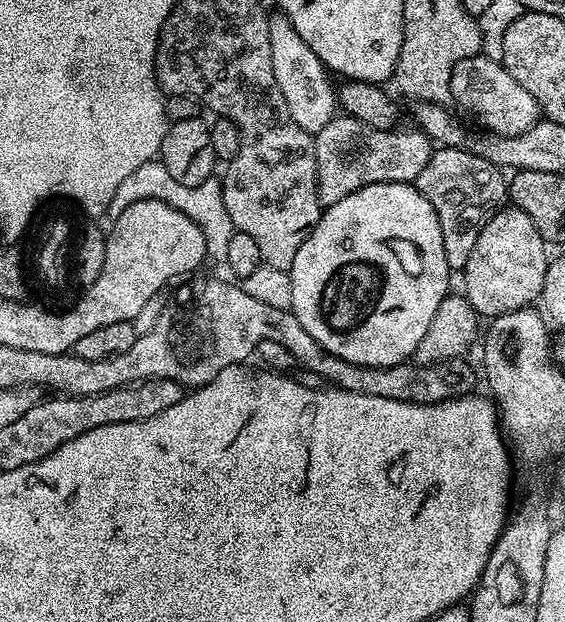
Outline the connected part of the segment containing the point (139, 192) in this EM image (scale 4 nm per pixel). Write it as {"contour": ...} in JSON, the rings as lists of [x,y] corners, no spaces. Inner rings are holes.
{"contour":[[[159,159],[147,161],[141,167],[138,167],[134,171],[134,175],[130,175],[118,187],[117,191],[114,191],[114,196],[110,199],[110,205],[107,207],[105,216],[111,222],[116,221],[119,215],[122,215],[132,203],[144,199],[158,199],[193,219],[198,223],[198,227],[206,241],[207,258],[220,264],[220,267],[227,264],[227,248],[230,247],[230,239],[233,238],[235,229],[230,215],[226,212],[223,182],[217,176],[210,176],[202,183],[196,184],[194,187],[188,187],[184,183],[179,183],[178,179],[171,175]]]}

